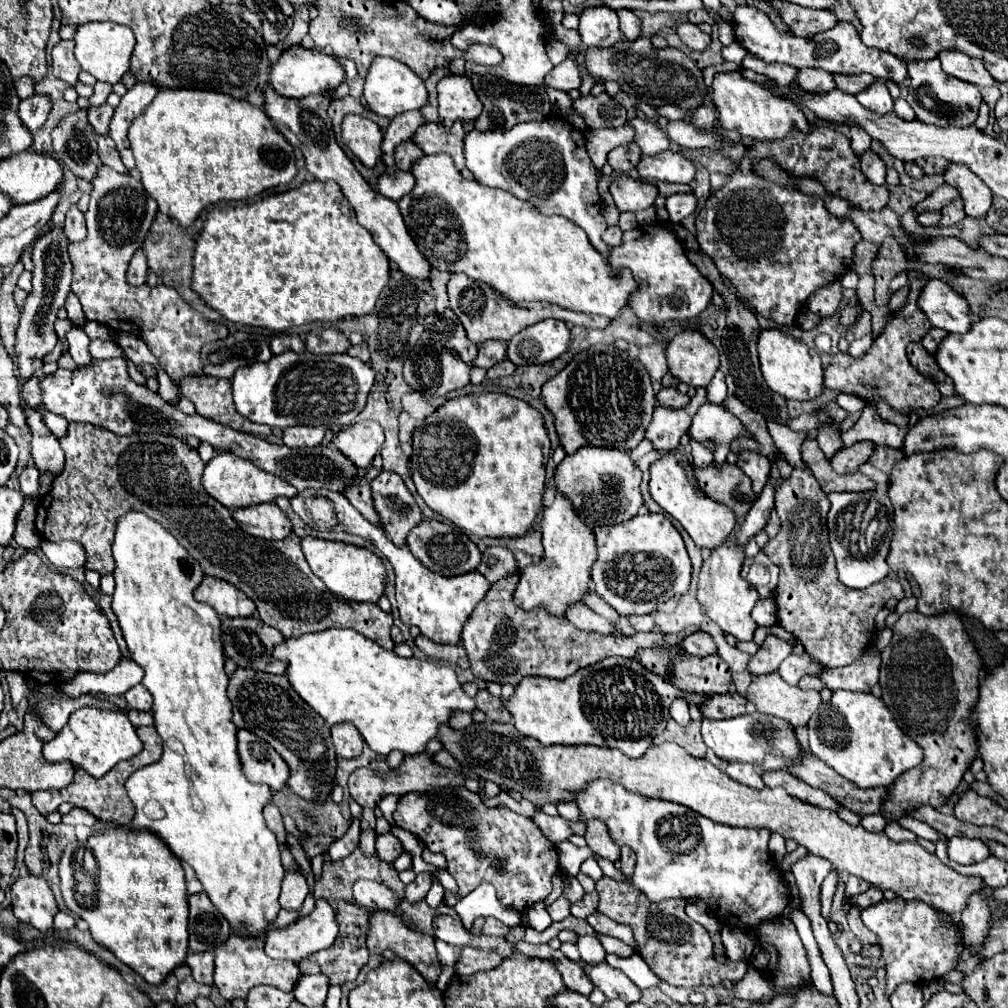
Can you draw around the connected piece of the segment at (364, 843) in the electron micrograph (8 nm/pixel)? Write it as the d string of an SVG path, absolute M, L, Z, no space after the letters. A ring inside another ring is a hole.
M361 830L361 850L365 856L371 856L375 852L375 830Z

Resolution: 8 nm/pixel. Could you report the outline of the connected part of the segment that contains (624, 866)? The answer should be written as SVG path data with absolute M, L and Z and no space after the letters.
M623 846L619 860L621 860L621 872L623 872L627 878L631 878L631 876L633 876L633 870L635 870L635 852L633 852L631 848Z

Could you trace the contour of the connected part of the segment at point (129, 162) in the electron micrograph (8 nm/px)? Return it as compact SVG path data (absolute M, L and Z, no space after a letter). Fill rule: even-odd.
M143 82L143 84L135 84L123 98L121 104L115 108L115 114L111 118L109 124L109 136L115 140L115 146L119 150L119 156L125 164L125 168L131 172L135 168L135 160L129 148L129 140L127 140L127 128L131 126L131 122L153 102L153 98L157 96L157 86L151 82Z

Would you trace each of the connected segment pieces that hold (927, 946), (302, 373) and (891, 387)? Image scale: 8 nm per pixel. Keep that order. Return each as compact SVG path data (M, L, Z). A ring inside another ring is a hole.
M881 900L879 904L861 912L863 924L879 938L881 958L885 960L887 970L887 992L891 994L897 984L929 984L929 978L941 978L943 974L957 968L963 944L957 922L941 912L935 912L931 906L921 900Z
M283 352L269 362L239 368L231 378L233 402L237 412L257 424L271 428L289 428L297 424L347 428L355 422L367 404L369 390L375 382L375 372L359 358L349 354L317 356L311 352Z
M911 288L905 306L891 314L885 332L871 344L867 354L863 354L861 358L851 358L849 354L843 352L835 354L831 358L831 364L825 368L825 388L855 394L863 398L867 404L875 404L877 398L885 398L893 408L905 414L913 408L933 408L941 398L935 382L931 378L921 376L909 364L905 354L907 344L919 342L931 328L929 320L923 316L923 312L917 306L917 298L919 294L915 294L915 288Z

